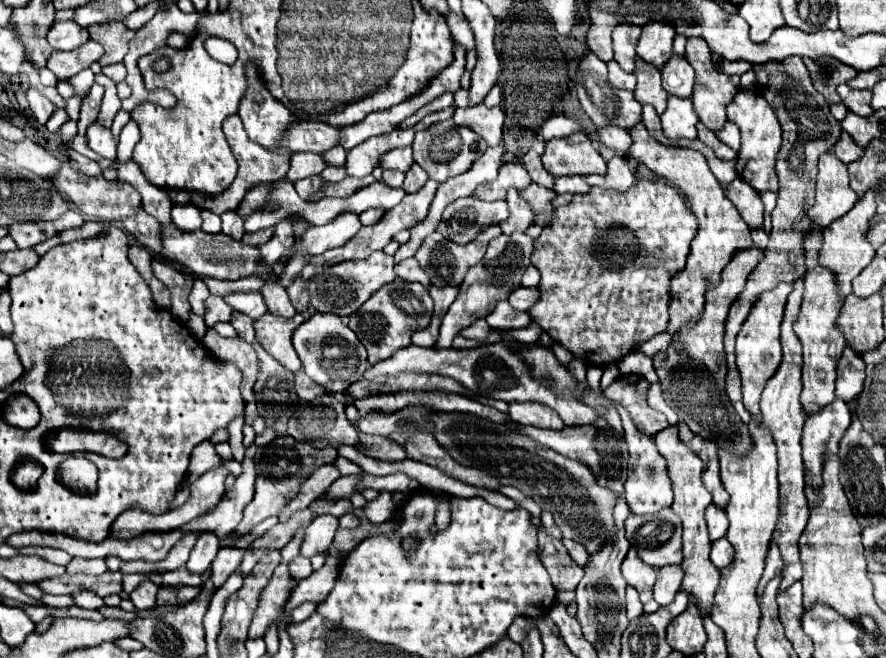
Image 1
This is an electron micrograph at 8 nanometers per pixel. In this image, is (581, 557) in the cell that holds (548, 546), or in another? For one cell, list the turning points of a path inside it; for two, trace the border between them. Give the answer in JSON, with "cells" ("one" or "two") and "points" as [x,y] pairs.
{"cells":"two","points":[[561,539],[565,548],[568,550],[568,553],[571,555],[571,558],[573,558],[573,560],[581,568],[584,568]]}

